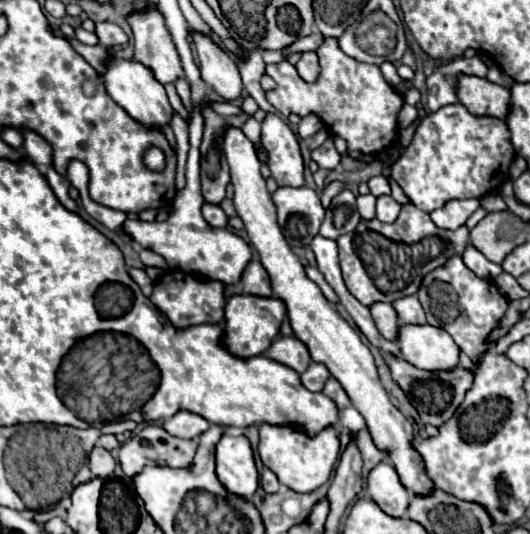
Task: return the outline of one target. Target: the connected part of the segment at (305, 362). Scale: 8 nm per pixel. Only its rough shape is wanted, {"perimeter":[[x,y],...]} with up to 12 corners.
{"perimeter":[[276,337],[266,355],[296,373],[312,357],[296,337]]}

